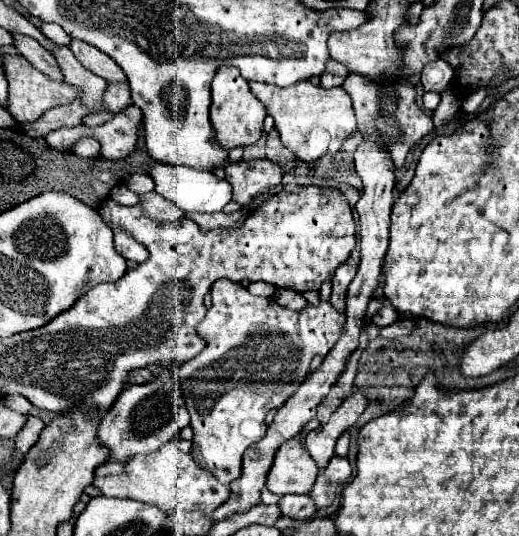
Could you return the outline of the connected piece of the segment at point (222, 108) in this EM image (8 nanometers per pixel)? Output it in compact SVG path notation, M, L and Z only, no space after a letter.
M222 65L212 81L212 109L210 109L212 127L216 131L216 139L220 141L220 145L224 149L254 145L262 135L264 117L266 117L266 107L262 105L260 99L254 97L248 81L240 75L240 71L236 67Z

